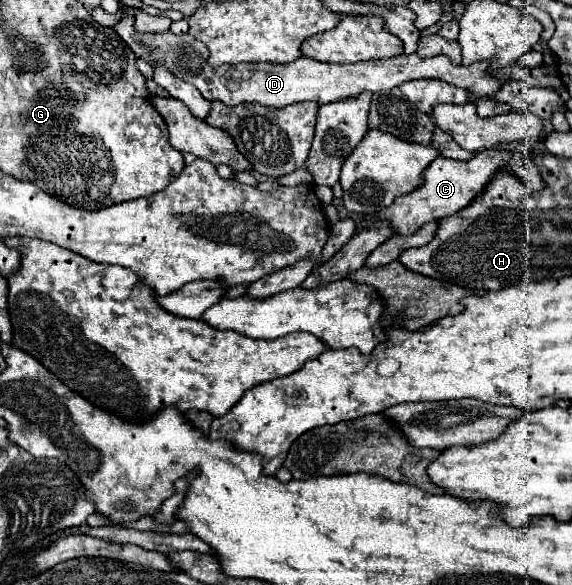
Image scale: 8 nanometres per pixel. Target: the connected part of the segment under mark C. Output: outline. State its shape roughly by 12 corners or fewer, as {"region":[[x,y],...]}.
{"region":[[491,148],[465,162],[439,156],[425,184],[375,218],[395,232],[469,206],[497,172],[545,188],[523,152]]}

